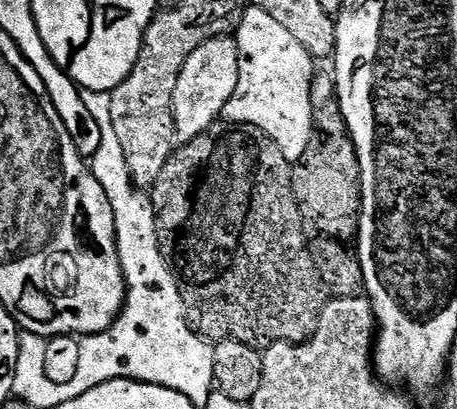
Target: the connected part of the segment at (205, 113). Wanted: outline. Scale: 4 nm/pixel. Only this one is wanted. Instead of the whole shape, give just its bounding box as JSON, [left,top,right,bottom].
[174,35,238,144]

